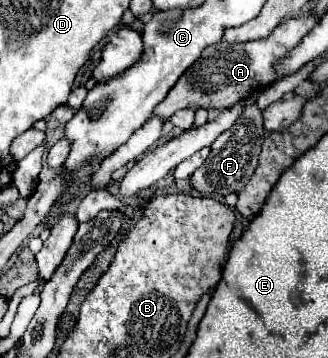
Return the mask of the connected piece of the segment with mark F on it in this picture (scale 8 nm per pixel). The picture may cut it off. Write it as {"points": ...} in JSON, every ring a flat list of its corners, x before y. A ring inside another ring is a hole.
{"points":[[247,104,243,108,241,116,233,122,233,126,229,130,225,130,225,134,221,134,211,144,209,158,191,176,191,186,205,196,217,198,219,202,223,202,223,198,227,194,239,192,249,182,249,178,253,176,253,172,257,168,257,160,259,160,265,136,267,136,267,130,263,126,263,112,259,110,257,104]]}

